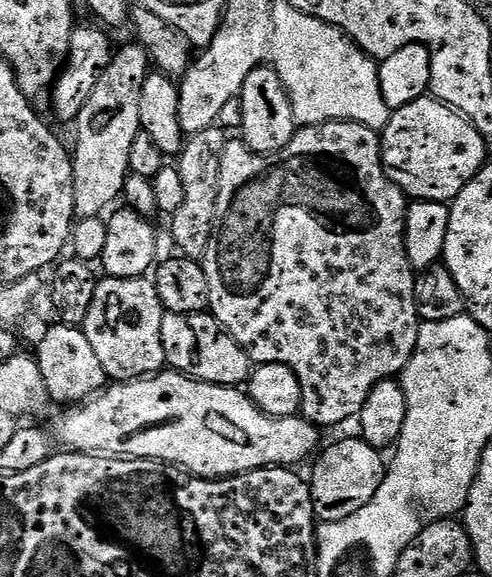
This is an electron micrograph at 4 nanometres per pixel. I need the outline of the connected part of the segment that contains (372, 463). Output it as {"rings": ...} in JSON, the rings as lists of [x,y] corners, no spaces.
{"rings":[[[356,435],[345,441],[336,441],[326,449],[315,458],[316,466],[312,469],[312,477],[310,476],[312,502],[321,522],[341,521],[354,515],[354,511],[366,507],[366,503],[374,499],[378,487],[382,487],[386,457],[381,450],[370,447],[370,443]]]}

